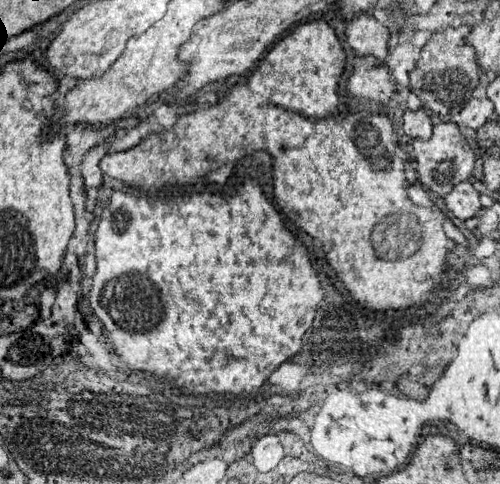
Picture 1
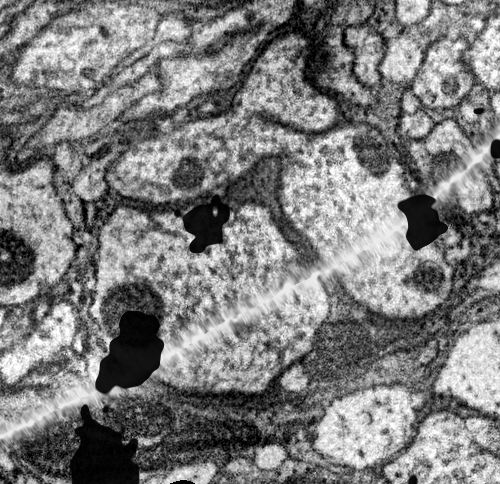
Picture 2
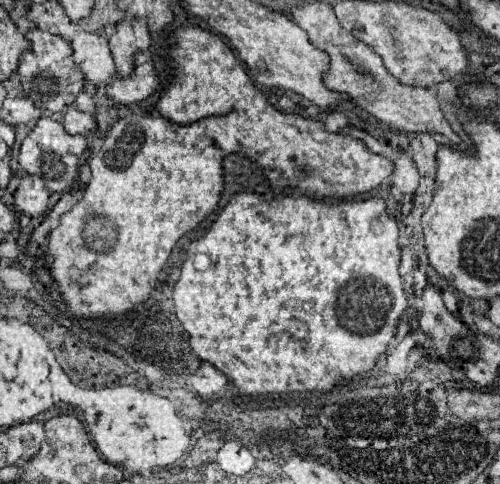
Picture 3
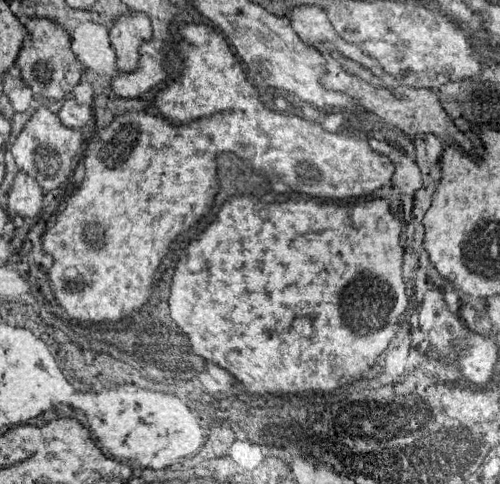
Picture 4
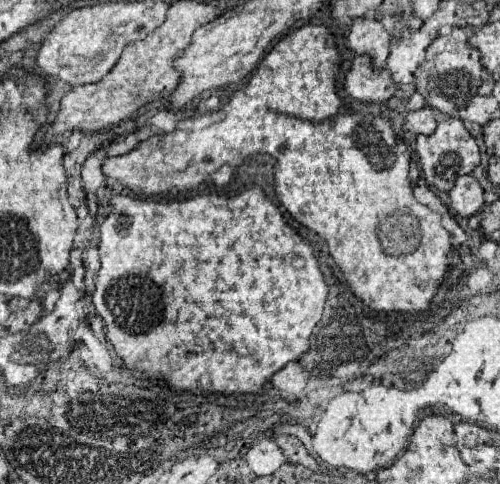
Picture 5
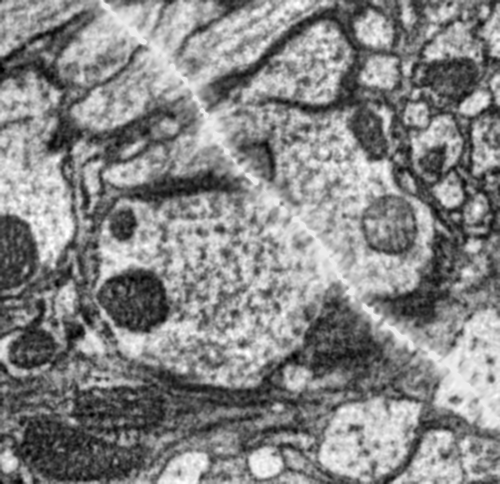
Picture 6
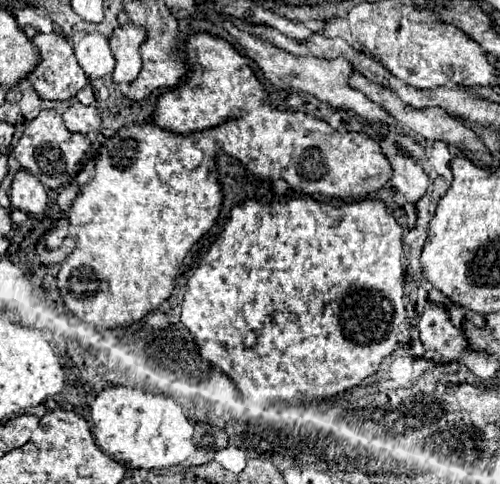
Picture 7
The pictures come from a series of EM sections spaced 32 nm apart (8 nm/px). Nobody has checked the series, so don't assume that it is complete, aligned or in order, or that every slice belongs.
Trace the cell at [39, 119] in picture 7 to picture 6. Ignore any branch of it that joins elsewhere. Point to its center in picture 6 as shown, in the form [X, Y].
[439, 148]

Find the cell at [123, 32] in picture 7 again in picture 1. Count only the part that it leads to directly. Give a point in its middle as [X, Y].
[367, 35]

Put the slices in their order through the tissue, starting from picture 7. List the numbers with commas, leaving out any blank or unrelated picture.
7, 2, 4, 3, 5, 1, 6

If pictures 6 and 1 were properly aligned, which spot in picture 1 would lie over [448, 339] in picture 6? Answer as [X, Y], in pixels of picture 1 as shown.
[454, 343]

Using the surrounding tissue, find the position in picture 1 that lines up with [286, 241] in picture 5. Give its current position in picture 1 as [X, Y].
[282, 246]

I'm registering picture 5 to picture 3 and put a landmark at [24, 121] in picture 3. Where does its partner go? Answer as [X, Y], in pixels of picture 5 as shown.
[475, 121]

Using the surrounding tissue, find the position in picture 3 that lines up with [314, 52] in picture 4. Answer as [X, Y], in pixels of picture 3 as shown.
[322, 52]

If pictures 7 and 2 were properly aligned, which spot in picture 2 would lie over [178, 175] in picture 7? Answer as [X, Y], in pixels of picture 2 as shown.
[324, 175]

